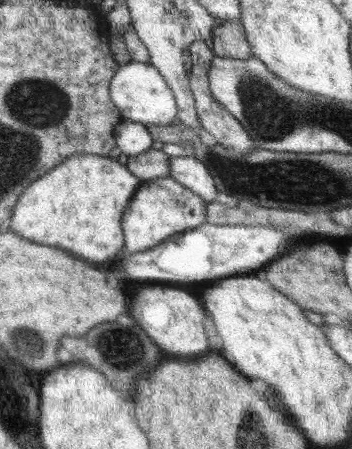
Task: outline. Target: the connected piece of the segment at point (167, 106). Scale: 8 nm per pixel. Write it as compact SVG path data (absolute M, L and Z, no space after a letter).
M129 61L122 64L121 70L113 76L110 94L113 103L121 111L122 118L133 120L143 125L168 126L176 120L180 110L176 106L173 90L170 89L165 76L152 63Z

